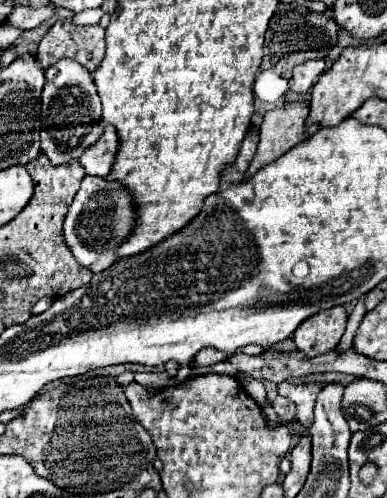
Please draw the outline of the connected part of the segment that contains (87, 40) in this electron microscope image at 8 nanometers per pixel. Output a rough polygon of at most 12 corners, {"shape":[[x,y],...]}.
{"shape":[[55,22],[37,58],[49,68],[77,58],[91,72],[105,54],[105,28]]}

